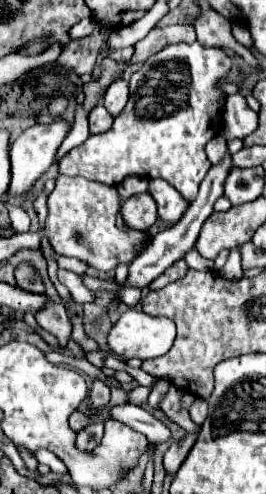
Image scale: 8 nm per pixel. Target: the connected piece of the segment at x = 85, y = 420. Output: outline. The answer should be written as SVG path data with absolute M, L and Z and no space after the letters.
M75 411L71 417L69 417L69 425L75 429L75 431L81 431L83 427L87 427L89 423L91 423L91 415L87 415L87 413L79 413L79 411Z

